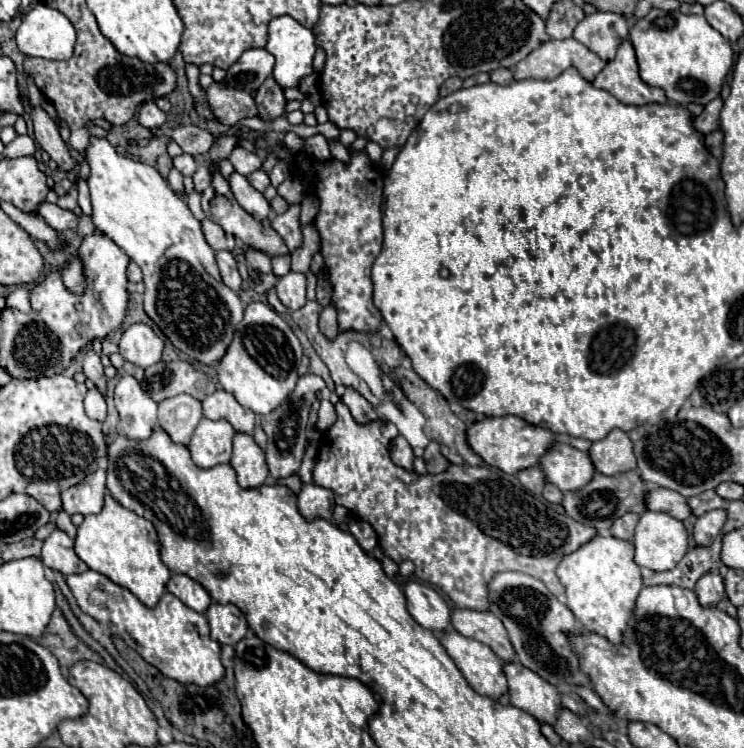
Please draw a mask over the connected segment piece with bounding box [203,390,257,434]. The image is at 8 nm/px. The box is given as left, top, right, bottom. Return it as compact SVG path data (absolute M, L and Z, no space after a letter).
M217 390L203 400L203 416L209 420L225 418L235 428L235 432L243 432L243 434L253 434L257 424L255 414L251 410L245 410L235 400L235 396L225 390Z

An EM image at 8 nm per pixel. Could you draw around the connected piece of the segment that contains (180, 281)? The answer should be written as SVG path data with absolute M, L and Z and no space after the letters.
M91 138L87 148L87 160L91 166L89 188L93 204L93 224L109 236L141 270L145 284L145 312L159 326L159 330L171 340L171 344L187 354L191 360L217 366L233 340L235 326L243 318L243 304L239 294L223 284L215 260L215 250L207 244L201 222L191 214L187 204L169 188L161 174L147 164L119 156L117 150L105 138Z

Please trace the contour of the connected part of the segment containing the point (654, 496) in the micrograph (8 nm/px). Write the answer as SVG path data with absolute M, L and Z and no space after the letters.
M659 486L649 488L647 510L671 514L673 518L677 518L681 522L691 516L691 508L689 508L685 496L677 494L675 490L665 490L665 488L659 488Z

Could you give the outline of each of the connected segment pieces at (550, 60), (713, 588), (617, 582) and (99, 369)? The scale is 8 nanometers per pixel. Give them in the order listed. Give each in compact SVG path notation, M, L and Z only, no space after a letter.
M575 38L549 40L515 66L515 80L553 80L569 66L575 66L587 82L593 82L605 62Z
M709 572L703 574L697 580L695 586L695 594L699 598L701 606L717 606L723 598L725 598L725 586L723 586L723 578L717 572Z
M595 536L577 552L561 560L557 576L565 586L567 606L583 624L585 632L595 632L619 646L623 642L625 626L633 614L635 600L643 588L639 566L633 562L631 542L617 540L613 536Z
M87 346L85 350L85 360L83 360L83 372L85 376L95 384L95 388L101 392L101 396L105 396L107 392L107 378L103 374L103 364L99 360L99 354L95 354L91 350L91 346Z

